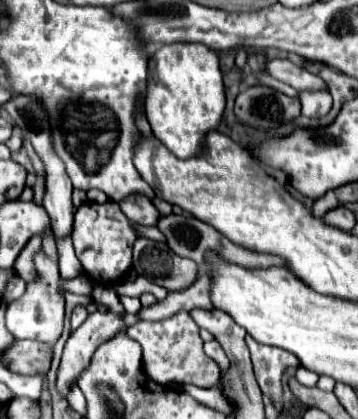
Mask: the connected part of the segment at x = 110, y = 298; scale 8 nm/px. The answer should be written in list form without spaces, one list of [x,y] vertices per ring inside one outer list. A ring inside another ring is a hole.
[[[95,285],[91,297],[93,297],[93,301],[97,301],[101,305],[107,305],[109,307],[109,313],[99,313],[99,311],[91,313],[87,317],[87,321],[77,331],[73,331],[71,337],[67,339],[65,349],[63,349],[63,357],[61,357],[61,365],[59,365],[59,371],[57,371],[57,381],[55,381],[55,389],[61,395],[61,399],[67,399],[71,387],[81,377],[81,371],[85,371],[85,367],[89,367],[89,359],[93,357],[93,353],[97,351],[97,347],[101,343],[105,343],[107,339],[111,339],[119,329],[125,329],[125,323],[123,323],[125,309],[119,303],[119,297],[117,297],[115,289],[111,285]]]

